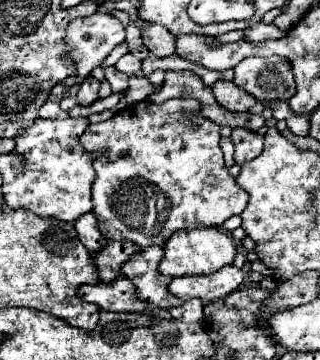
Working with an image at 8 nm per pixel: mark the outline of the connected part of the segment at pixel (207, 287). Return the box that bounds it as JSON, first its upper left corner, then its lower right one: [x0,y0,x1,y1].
[169,265,243,301]

